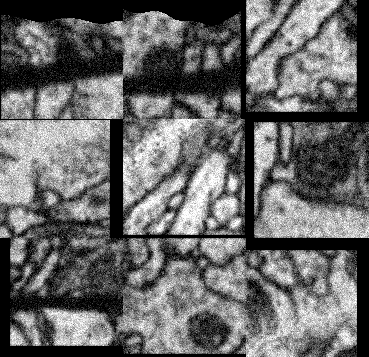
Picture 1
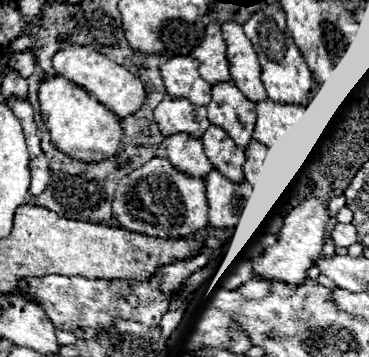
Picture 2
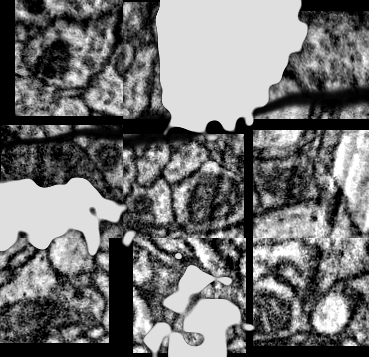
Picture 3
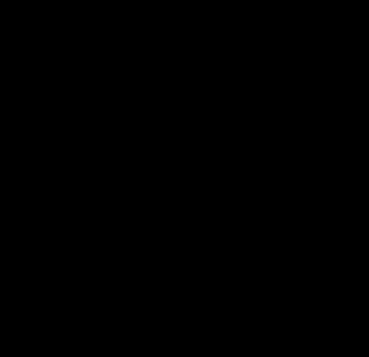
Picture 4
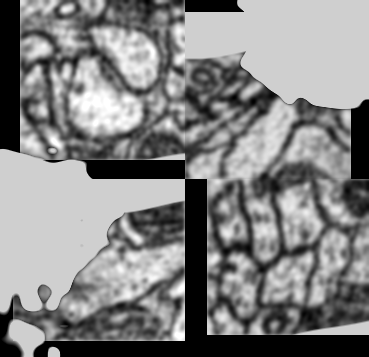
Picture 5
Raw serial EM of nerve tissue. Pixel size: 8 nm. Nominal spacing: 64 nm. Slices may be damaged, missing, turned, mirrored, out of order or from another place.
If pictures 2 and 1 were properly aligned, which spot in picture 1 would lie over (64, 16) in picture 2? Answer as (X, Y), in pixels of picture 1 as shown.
(69, 269)

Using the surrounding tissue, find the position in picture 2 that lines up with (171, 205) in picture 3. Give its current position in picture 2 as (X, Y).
(206, 212)

